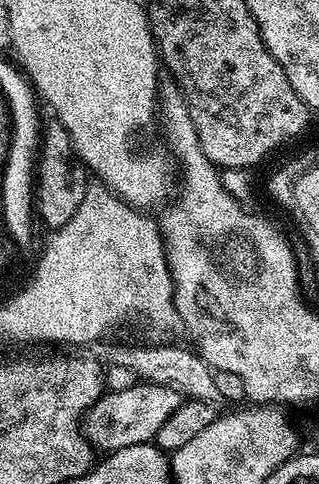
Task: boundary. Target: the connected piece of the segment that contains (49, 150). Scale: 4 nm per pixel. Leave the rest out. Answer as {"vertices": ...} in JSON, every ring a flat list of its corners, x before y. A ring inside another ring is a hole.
{"vertices":[[50,122,46,128,44,125,39,155,35,160,35,212,40,223,42,220,49,230,56,230,71,222,71,216,79,210,79,202,83,202,83,194,87,194,90,183,90,173,77,157,64,126,56,122]]}

